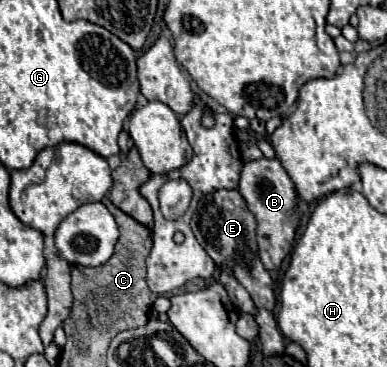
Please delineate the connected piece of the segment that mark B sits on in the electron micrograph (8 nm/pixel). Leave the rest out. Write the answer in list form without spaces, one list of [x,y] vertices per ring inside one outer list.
[[[261,158],[243,164],[239,194],[243,194],[247,208],[257,220],[257,246],[259,258],[267,270],[279,270],[283,258],[291,252],[295,242],[295,232],[299,226],[299,196],[289,174],[283,170],[277,158]]]

